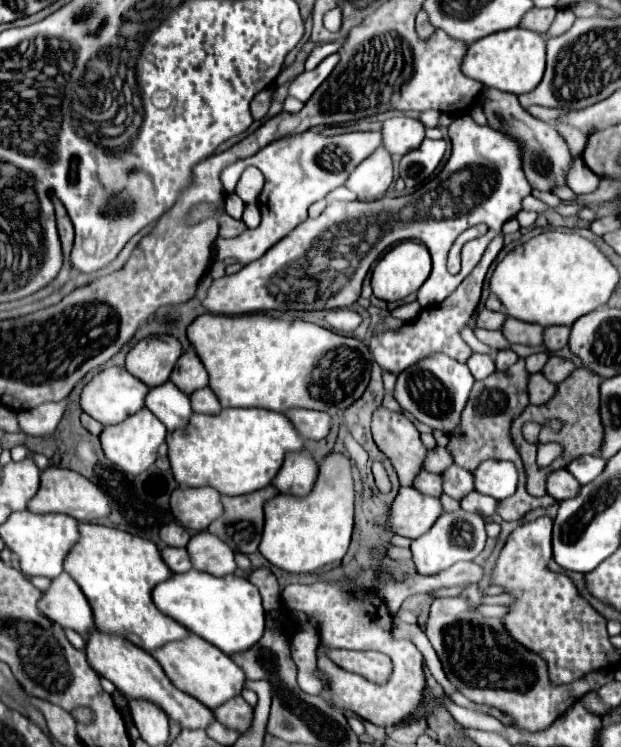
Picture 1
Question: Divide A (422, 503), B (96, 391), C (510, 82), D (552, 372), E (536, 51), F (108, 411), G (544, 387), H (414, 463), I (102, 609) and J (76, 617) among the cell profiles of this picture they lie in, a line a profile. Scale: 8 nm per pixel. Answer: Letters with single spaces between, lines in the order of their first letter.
A
B F
C E
D
G
H
I
J

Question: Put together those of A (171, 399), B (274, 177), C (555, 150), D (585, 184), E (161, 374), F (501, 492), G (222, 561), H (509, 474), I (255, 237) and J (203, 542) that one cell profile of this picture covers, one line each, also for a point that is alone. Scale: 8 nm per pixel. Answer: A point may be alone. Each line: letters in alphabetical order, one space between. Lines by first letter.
A
B I
C
D
E
F H
G J

